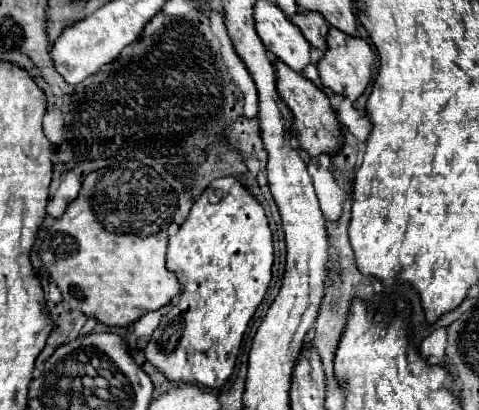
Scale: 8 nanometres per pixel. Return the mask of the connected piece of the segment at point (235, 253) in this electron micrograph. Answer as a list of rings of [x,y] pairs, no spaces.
[[[233,177],[213,181],[195,201],[187,221],[173,237],[169,237],[167,269],[177,275],[183,289],[171,301],[159,321],[159,327],[153,331],[151,341],[145,347],[147,361],[153,363],[169,381],[199,383],[209,389],[223,387],[235,369],[243,333],[253,313],[257,311],[263,295],[267,293],[271,281],[271,267],[273,237],[259,201]]]

